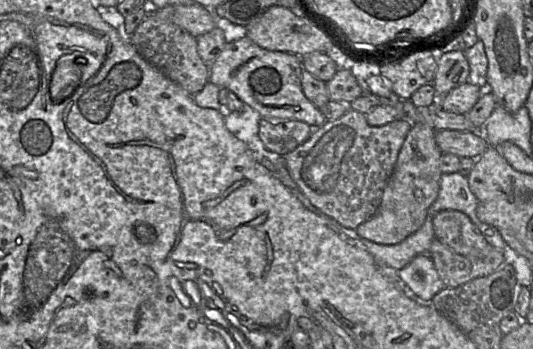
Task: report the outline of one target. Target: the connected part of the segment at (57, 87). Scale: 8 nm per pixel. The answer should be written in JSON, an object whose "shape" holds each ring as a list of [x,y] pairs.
{"shape":[[[63,55],[56,63],[49,83],[49,96],[55,99],[67,98],[79,86],[82,70],[76,57]]]}

